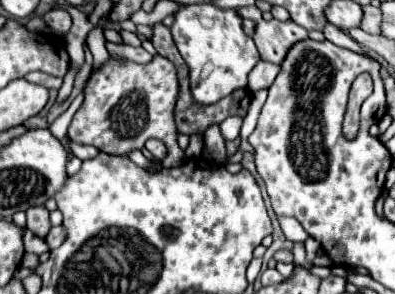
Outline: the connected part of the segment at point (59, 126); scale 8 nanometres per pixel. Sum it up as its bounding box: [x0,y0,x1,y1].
[49,92,84,141]

